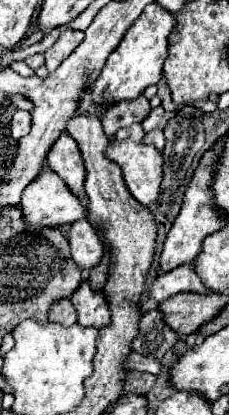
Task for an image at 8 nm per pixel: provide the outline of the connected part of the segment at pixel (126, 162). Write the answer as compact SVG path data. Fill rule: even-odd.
M112 140L106 156L114 160L124 174L130 194L144 206L152 206L160 196L164 172L162 152L148 144L132 140Z

